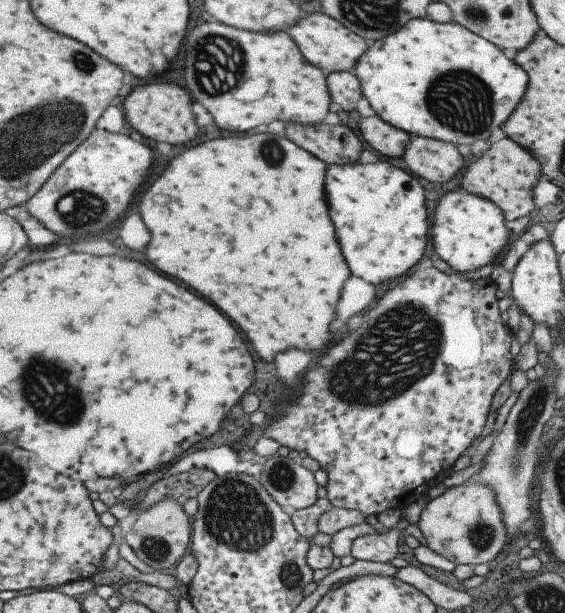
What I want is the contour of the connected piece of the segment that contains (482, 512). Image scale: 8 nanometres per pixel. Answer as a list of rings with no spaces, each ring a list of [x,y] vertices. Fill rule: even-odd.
[[[482,483],[456,485],[429,499],[420,512],[417,527],[425,545],[455,565],[488,563],[508,542],[493,491]]]

